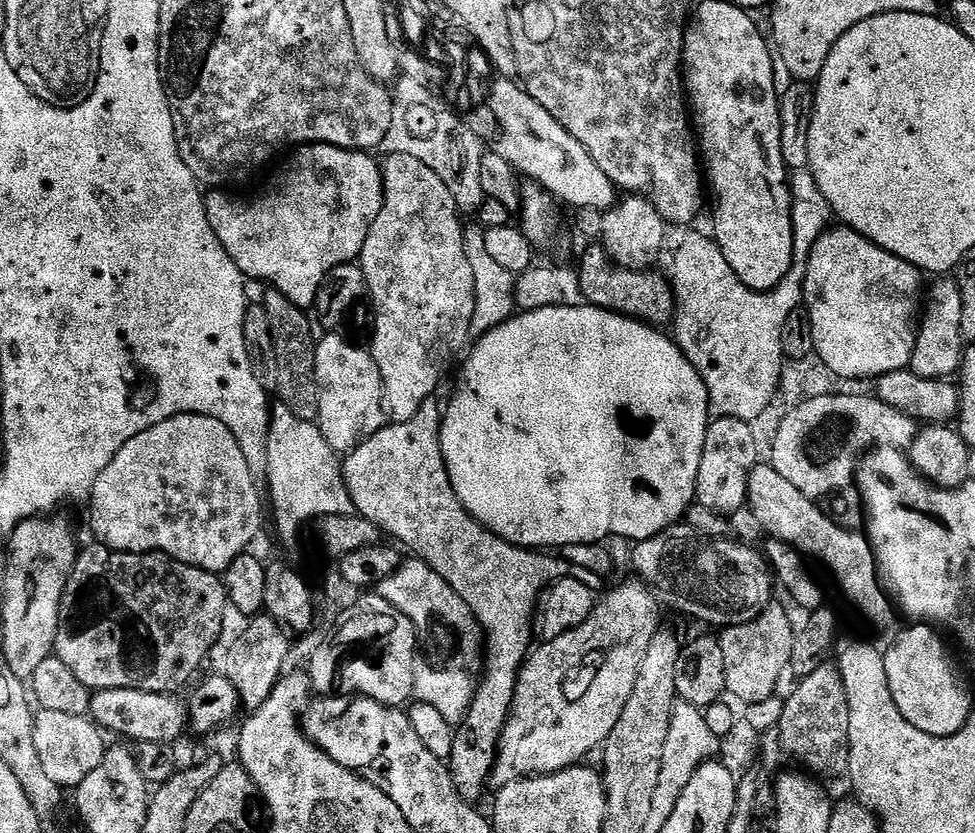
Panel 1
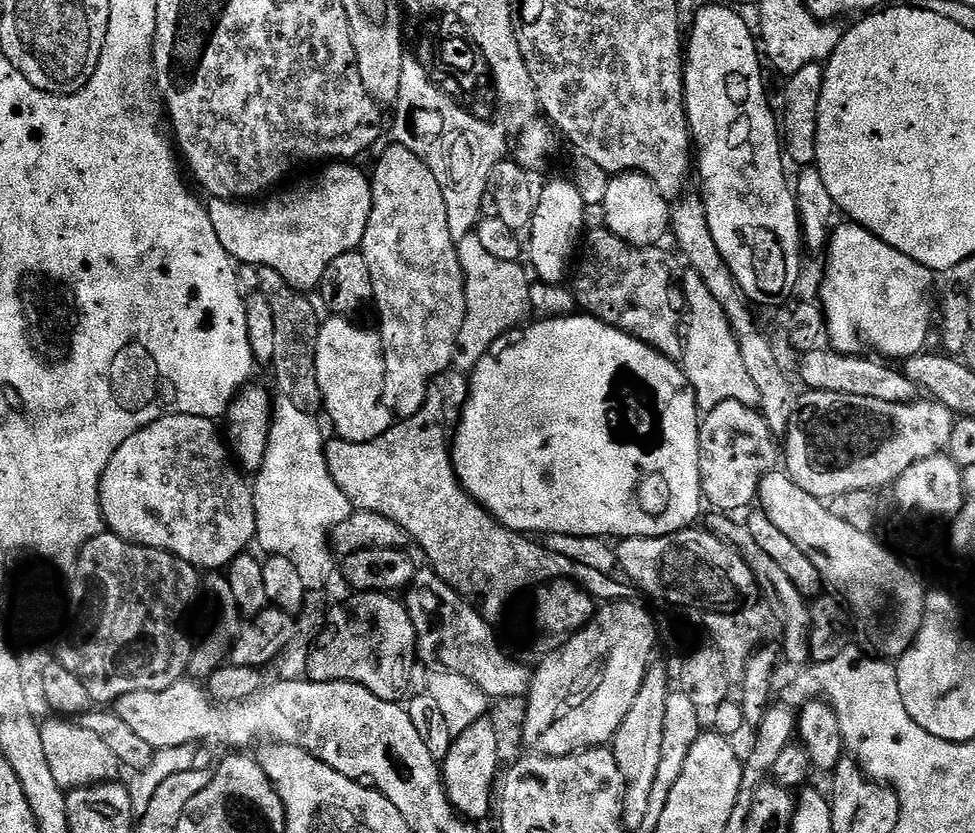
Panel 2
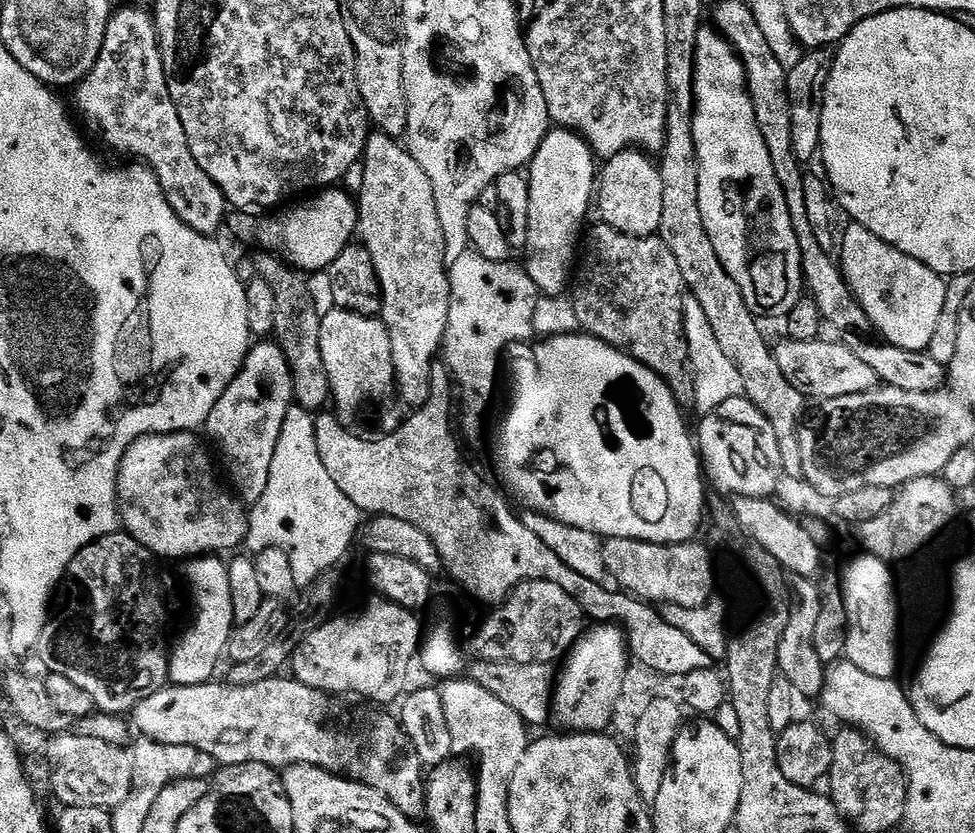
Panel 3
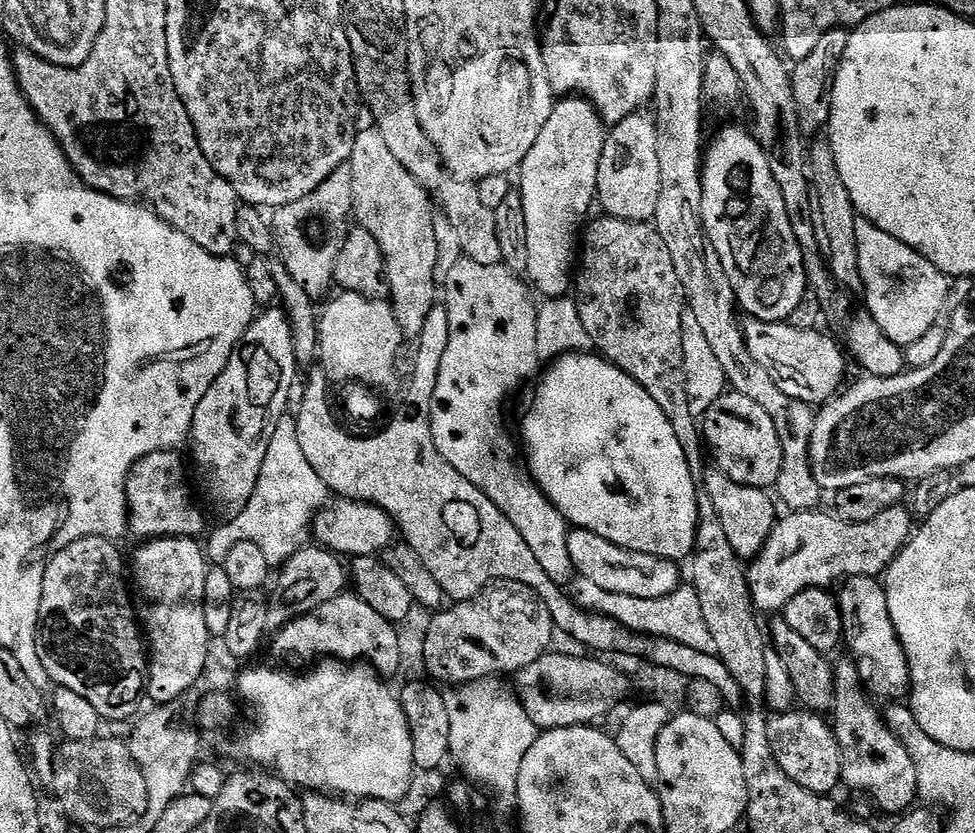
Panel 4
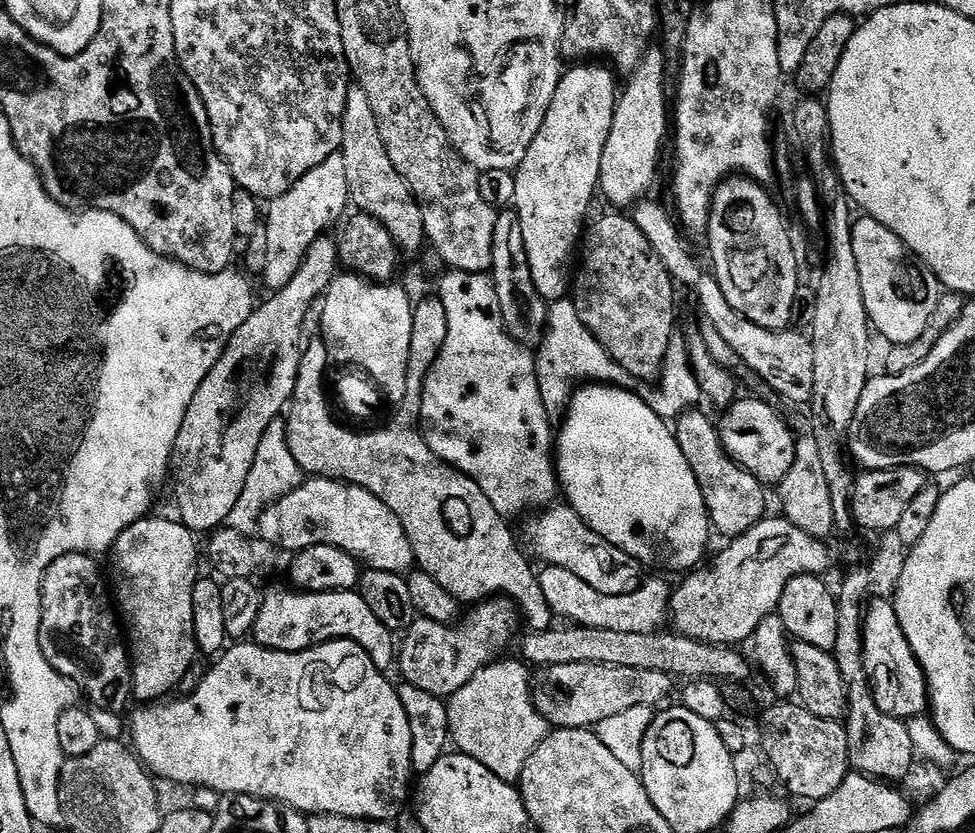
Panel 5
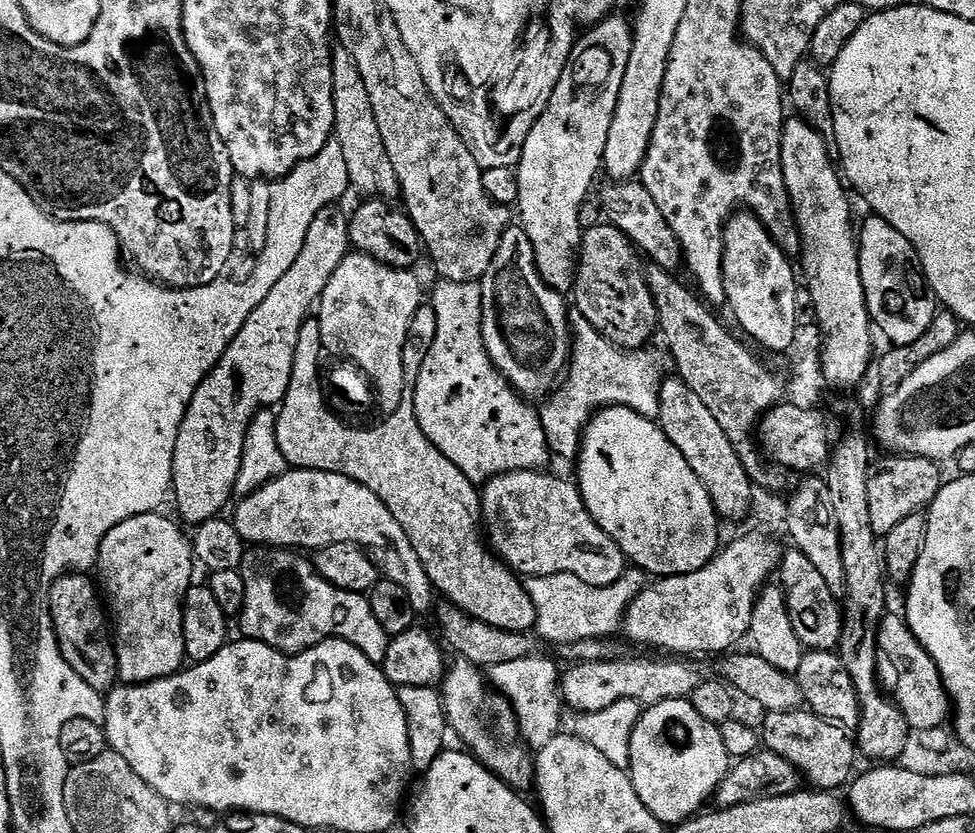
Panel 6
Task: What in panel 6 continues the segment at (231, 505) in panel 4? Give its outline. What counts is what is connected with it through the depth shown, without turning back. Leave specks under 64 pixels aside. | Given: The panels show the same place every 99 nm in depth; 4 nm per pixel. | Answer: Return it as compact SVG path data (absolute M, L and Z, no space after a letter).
M333 206L326 210L318 210L314 222L310 222L310 230L306 230L304 245L299 254L294 258L294 266L290 266L290 270L286 270L286 274L282 274L282 278L278 278L278 282L274 282L274 290L270 290L270 294L266 294L266 298L262 298L262 306L258 306L258 310L254 310L254 314L250 314L250 318L246 318L242 330L238 330L238 334L229 342L228 348L222 354L220 361L212 367L212 371L209 372L207 378L201 382L198 390L192 396L192 401L188 404L186 414L182 418L182 426L178 430L178 442L174 446L174 466L172 467L172 487L170 489L174 500L176 496L176 508L180 511L181 516L179 516L179 519L185 525L195 526L197 524L205 524L207 520L215 520L223 513L220 511L228 503L230 503L229 505L233 503L238 474L242 470L242 454L246 446L246 434L250 430L252 420L259 412L271 409L273 406L279 405L280 401L283 400L286 390L290 386L290 374L294 370L294 354L298 346L298 334L302 330L305 320L309 319L311 313L308 311L311 308L313 311L317 307L320 296L326 290L326 285L330 283L330 278L334 278L334 270L338 270L338 266L342 266L342 262L349 256L351 248L352 239L350 238L350 230L348 229L348 220L340 209Z

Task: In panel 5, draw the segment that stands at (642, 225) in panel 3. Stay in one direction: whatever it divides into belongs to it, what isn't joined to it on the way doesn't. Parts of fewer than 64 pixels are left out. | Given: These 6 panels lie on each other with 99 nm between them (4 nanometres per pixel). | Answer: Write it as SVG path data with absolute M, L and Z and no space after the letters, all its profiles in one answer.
M652 46L645 52L642 62L627 77L628 89L619 93L614 122L610 126L610 138L606 138L606 150L602 150L602 166L600 167L599 195L613 209L628 210L640 203L649 195L652 183L656 180L656 167L660 164L660 151L664 148L664 135L670 132L670 96L664 93L664 87L669 87L670 76L664 73L663 47Z

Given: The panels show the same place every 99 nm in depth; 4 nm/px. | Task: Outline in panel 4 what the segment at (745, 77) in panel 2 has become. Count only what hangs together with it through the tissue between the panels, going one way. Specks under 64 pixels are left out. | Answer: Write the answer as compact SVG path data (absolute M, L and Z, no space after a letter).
M744 128L722 129L703 153L700 181L704 229L722 258L722 270L730 278L737 305L768 324L787 321L809 291L804 255L798 238L794 238L782 190L770 174L768 155L755 135Z

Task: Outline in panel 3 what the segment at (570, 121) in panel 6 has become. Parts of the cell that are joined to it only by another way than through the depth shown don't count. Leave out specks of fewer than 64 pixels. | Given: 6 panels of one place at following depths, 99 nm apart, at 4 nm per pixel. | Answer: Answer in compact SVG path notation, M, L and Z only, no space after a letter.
M556 126L540 143L531 164L527 165L526 175L530 186L526 271L541 294L563 296L574 280L582 233L586 228L587 207L598 188L598 157L579 132Z

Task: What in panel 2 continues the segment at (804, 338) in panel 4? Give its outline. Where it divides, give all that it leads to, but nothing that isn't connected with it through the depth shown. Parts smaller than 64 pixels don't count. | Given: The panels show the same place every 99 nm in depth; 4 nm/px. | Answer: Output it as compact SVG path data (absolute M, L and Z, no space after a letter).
M831 348L807 352L801 357L800 364L800 374L806 384L804 386L813 391L840 392L855 397L875 398L882 402L899 404L913 403L919 397L920 389L917 384L910 378L906 378L901 369L866 357L842 355Z

